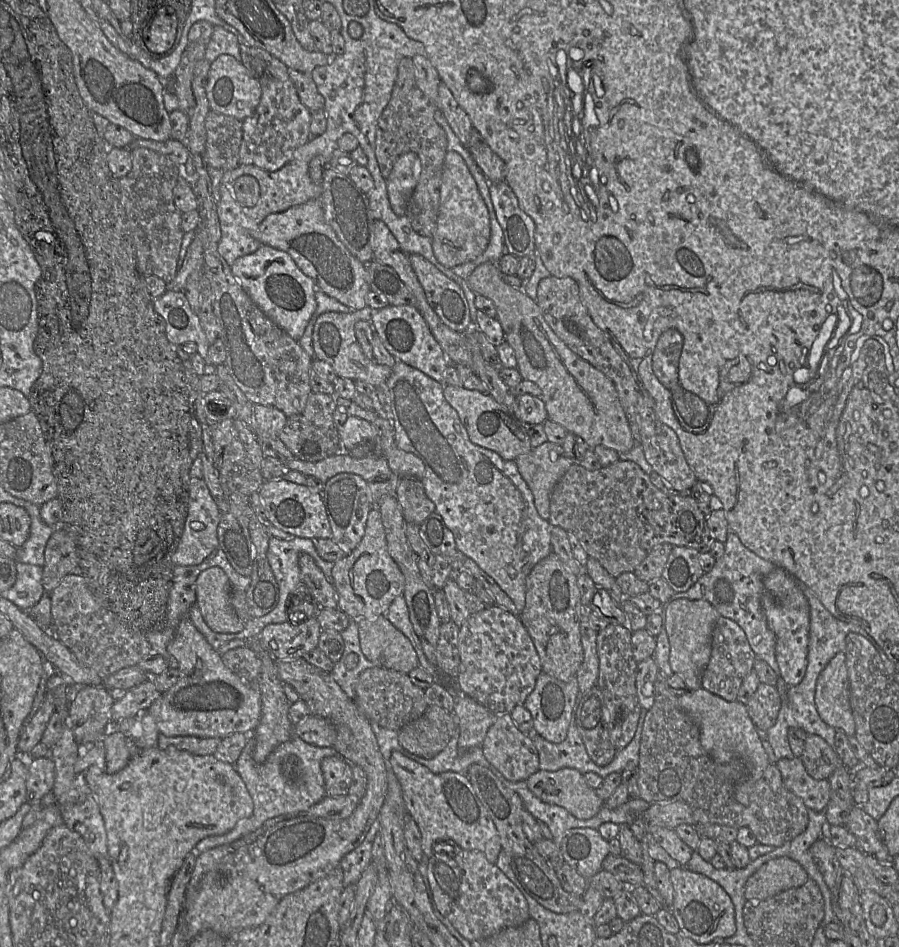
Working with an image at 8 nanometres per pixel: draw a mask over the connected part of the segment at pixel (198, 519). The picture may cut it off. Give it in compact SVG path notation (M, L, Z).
M191 477L189 483L189 506L184 530L179 544L172 556L173 565L192 566L200 564L218 549L217 528L222 512L212 498L203 478Z

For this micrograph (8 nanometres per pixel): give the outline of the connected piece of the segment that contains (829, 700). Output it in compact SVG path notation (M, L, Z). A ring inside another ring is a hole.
M844 652L837 653L818 676L815 704L821 719L835 729L841 729L848 737L855 736L856 724L850 703L850 682Z

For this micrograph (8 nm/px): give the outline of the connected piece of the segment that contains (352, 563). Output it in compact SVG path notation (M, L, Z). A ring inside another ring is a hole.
M377 507L370 510L364 535L357 547L333 563L332 584L336 590L337 607L352 620L385 615L393 600L403 595L404 576L388 552L385 530Z

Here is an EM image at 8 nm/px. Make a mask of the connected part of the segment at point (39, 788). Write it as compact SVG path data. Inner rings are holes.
M50 757L30 758L27 762L27 800L40 805L44 795L52 791L55 783L55 764Z

